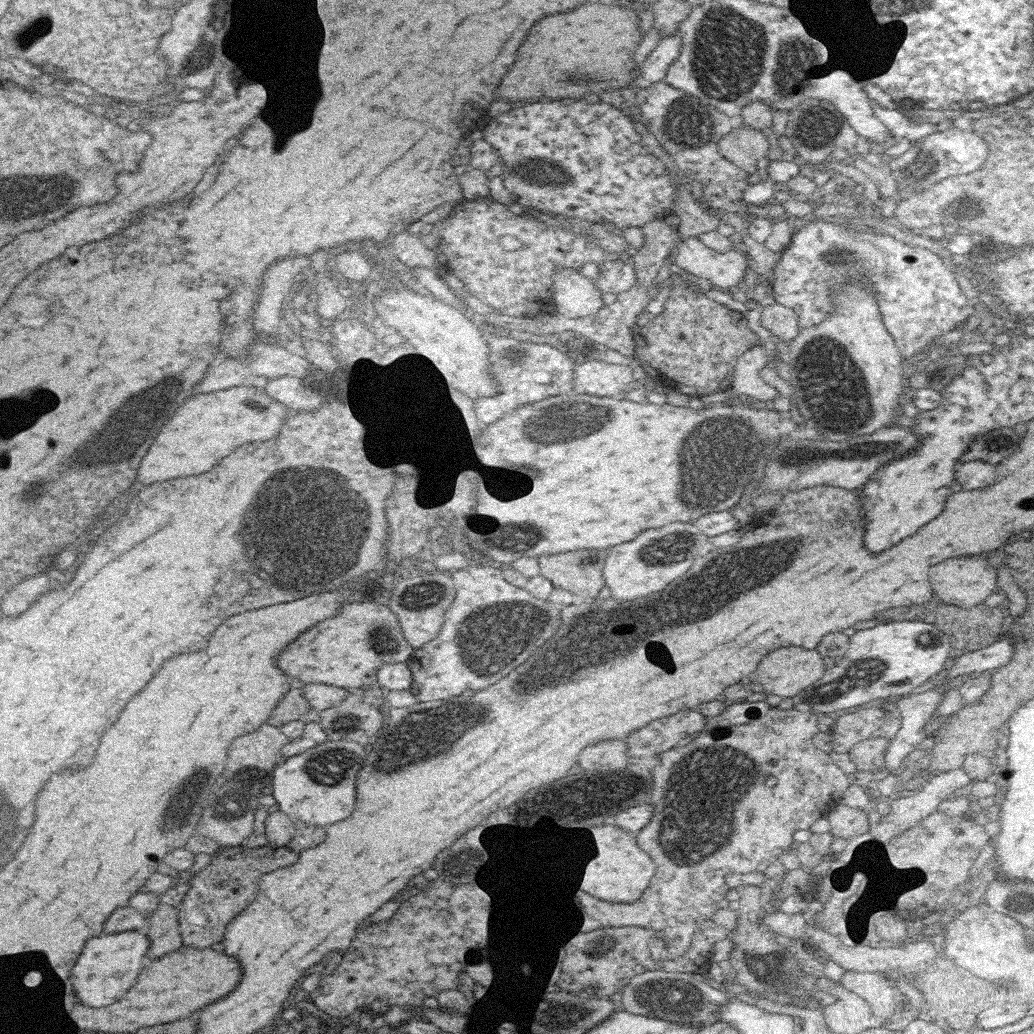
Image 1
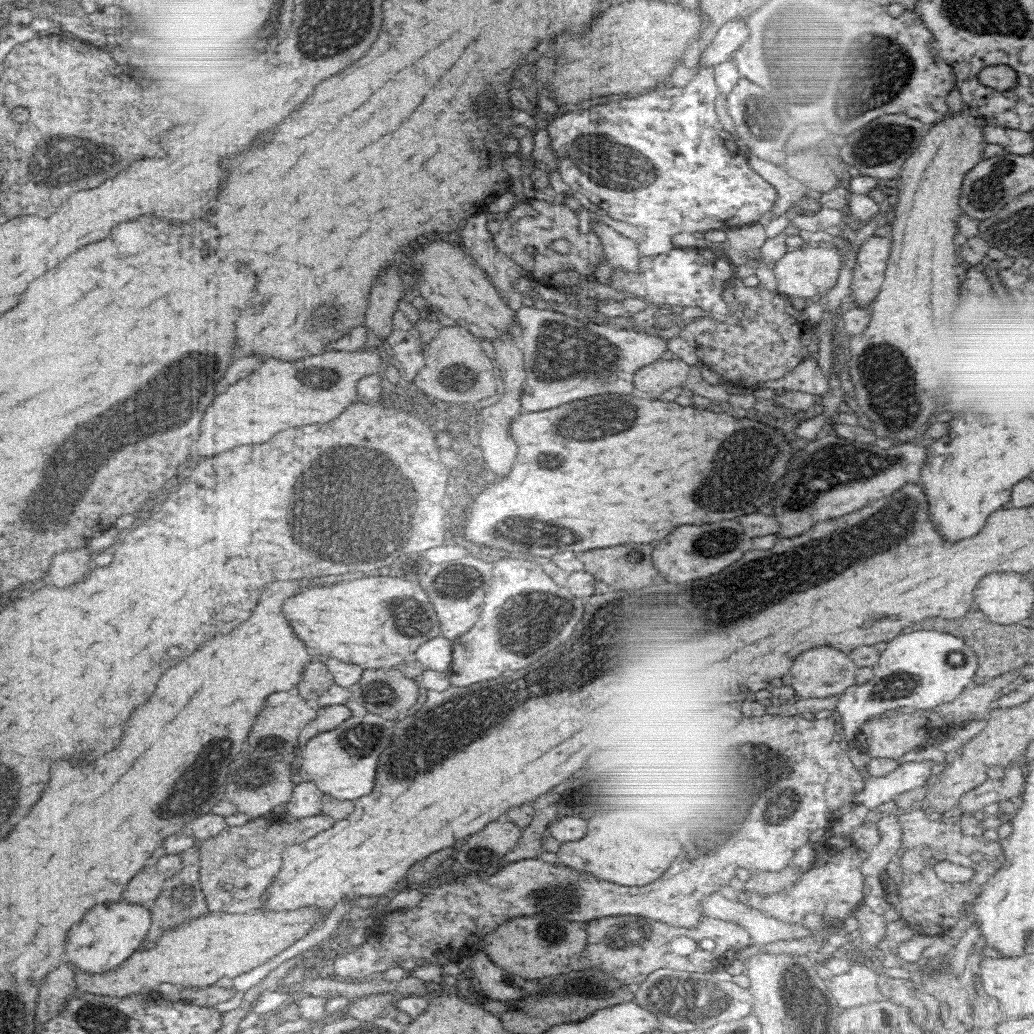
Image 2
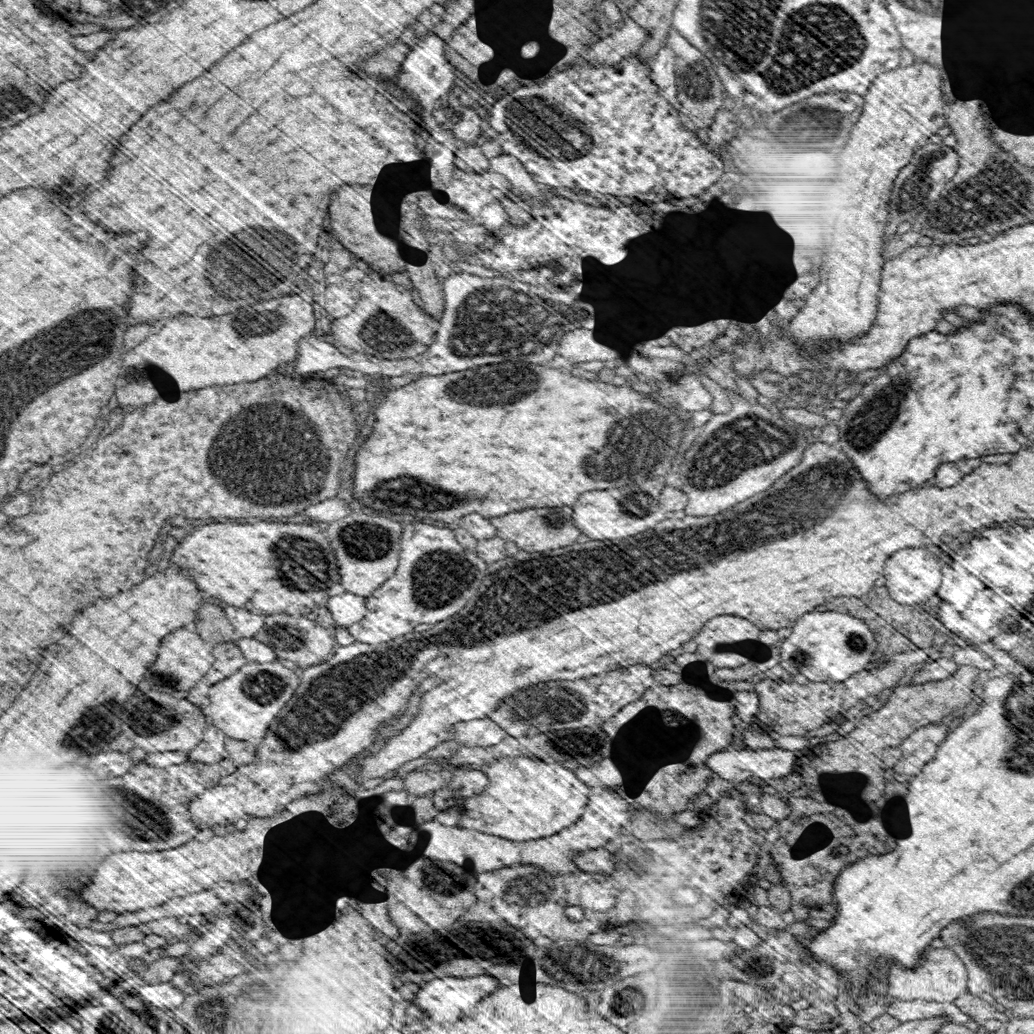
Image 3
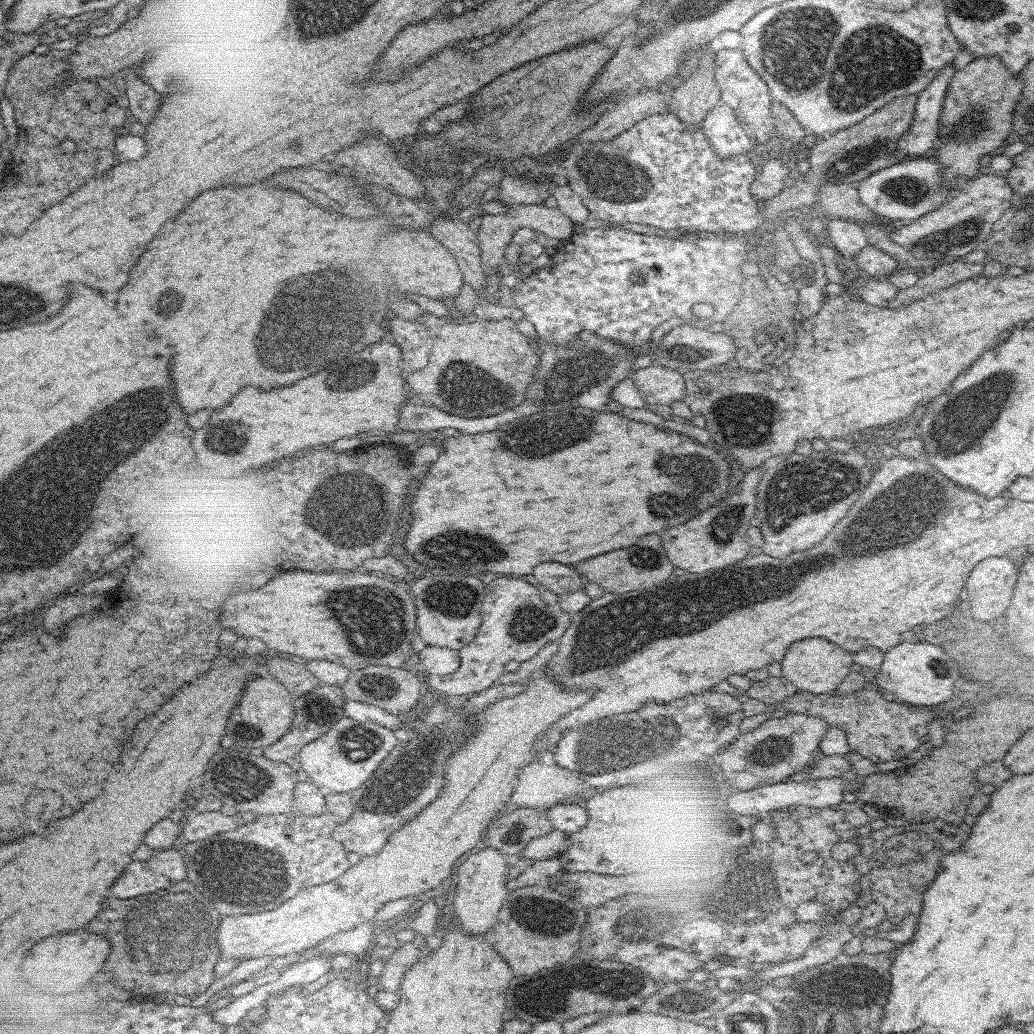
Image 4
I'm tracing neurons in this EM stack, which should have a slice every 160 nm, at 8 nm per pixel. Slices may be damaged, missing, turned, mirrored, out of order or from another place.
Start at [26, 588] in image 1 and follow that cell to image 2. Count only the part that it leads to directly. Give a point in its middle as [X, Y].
[68, 567]

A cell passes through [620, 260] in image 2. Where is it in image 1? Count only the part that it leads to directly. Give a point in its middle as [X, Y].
[573, 295]

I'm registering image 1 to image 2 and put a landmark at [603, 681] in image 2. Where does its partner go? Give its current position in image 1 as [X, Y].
[567, 691]

